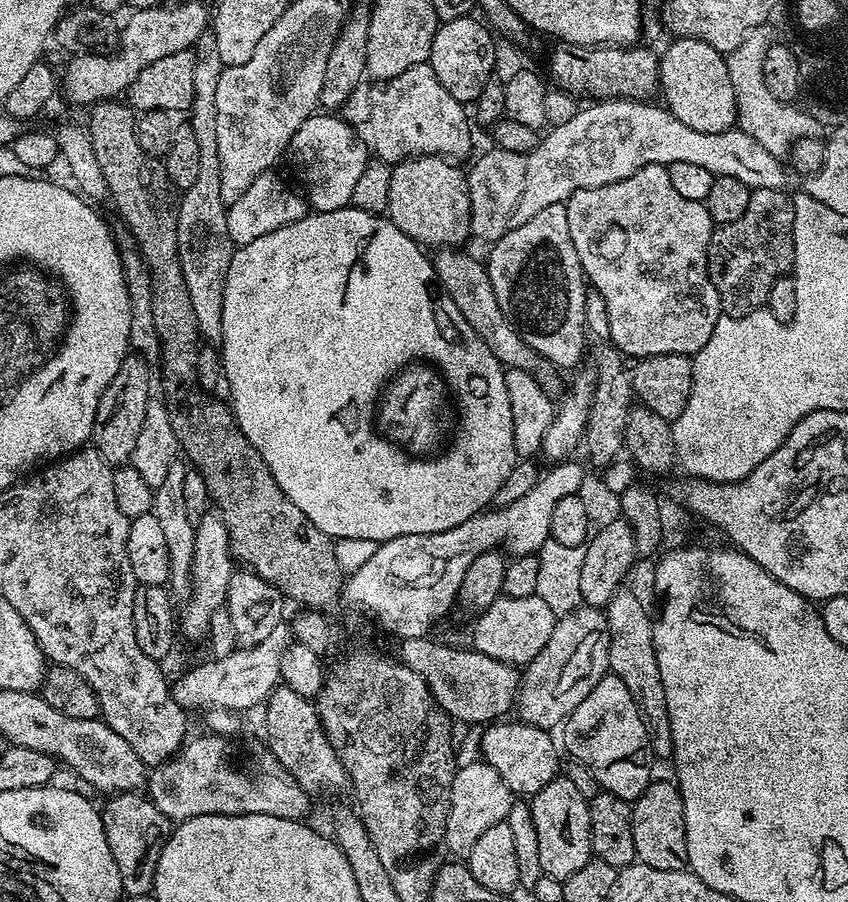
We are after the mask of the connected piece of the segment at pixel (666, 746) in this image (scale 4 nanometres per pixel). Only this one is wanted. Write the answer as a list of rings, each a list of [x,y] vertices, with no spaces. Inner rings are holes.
[[[621,586],[614,594],[614,598],[610,598],[610,602],[606,605],[606,615],[610,630],[608,666],[611,675],[626,682],[626,690],[630,690],[630,698],[634,698],[638,710],[644,716],[653,757],[671,757],[670,718],[666,710],[666,690],[662,690],[662,674],[658,674],[658,658],[654,654],[653,617],[651,615],[648,617],[643,602],[628,589],[628,586]]]

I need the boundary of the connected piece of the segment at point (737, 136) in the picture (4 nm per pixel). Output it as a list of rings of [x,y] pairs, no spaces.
[[[609,98],[593,103],[593,108],[581,107],[566,122],[557,128],[549,127],[546,135],[539,141],[536,148],[528,153],[510,153],[499,147],[493,147],[493,152],[484,152],[476,160],[472,172],[467,173],[468,189],[470,190],[470,222],[472,223],[471,235],[480,240],[495,242],[510,234],[510,230],[518,230],[522,222],[534,218],[538,210],[546,206],[554,206],[567,202],[570,194],[579,188],[597,188],[606,186],[610,182],[620,182],[622,178],[630,178],[639,168],[651,164],[665,166],[674,162],[690,162],[710,170],[710,174],[738,178],[738,182],[746,182],[750,189],[765,188],[774,190],[783,189],[784,168],[781,157],[770,154],[750,134],[741,132],[739,127],[732,128],[722,134],[702,134],[698,130],[690,130],[686,122],[678,122],[674,114],[656,102],[643,100],[626,100],[623,98]]]

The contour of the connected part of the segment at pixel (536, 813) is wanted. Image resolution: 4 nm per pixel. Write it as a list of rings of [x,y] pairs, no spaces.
[[[560,774],[546,786],[542,786],[542,790],[538,790],[538,794],[531,797],[530,803],[534,830],[538,833],[538,858],[542,861],[544,875],[564,881],[570,878],[570,874],[574,874],[574,870],[582,870],[582,866],[586,866],[586,862],[593,859],[590,842],[590,810],[588,809],[590,802],[582,794],[578,794],[574,782],[570,782],[567,775]]]

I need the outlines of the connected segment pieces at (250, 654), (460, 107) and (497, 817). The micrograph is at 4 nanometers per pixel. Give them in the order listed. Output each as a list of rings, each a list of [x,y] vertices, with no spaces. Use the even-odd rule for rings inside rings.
[[[281,622],[274,626],[273,632],[263,642],[258,642],[258,646],[237,647],[235,652],[226,654],[226,658],[205,659],[205,664],[198,664],[189,672],[182,673],[173,684],[171,681],[170,691],[174,702],[186,710],[225,708],[237,714],[244,714],[247,708],[256,708],[259,704],[261,707],[281,683],[282,654],[286,654],[293,640],[289,625]]]
[[[428,63],[410,66],[410,70],[398,74],[398,78],[383,81],[375,89],[370,122],[366,126],[371,151],[375,159],[390,165],[412,156],[442,156],[463,161],[463,156],[472,148],[473,128],[469,113],[467,116],[464,112],[467,112],[465,105],[438,82],[438,74],[434,74]]]
[[[483,762],[457,767],[456,777],[452,783],[450,806],[446,818],[446,834],[444,846],[453,857],[467,857],[470,850],[474,850],[474,842],[482,838],[485,830],[490,826],[503,824],[510,814],[510,806],[514,802],[514,793],[502,782],[498,770]]]

